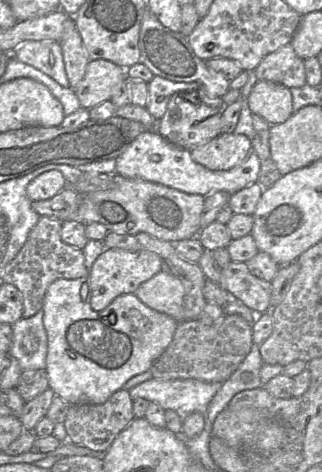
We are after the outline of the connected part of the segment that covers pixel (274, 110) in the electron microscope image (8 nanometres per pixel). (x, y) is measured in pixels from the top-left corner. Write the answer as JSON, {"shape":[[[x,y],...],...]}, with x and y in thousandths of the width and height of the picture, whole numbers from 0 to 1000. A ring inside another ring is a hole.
{"shape":[[[801,169],[770,208],[770,225],[783,242],[798,242],[839,265],[882,261],[910,242],[907,199],[894,184],[826,169]]]}

